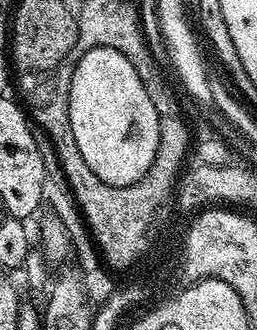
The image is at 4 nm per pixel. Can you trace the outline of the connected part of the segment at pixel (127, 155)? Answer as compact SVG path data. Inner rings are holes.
M98 45L84 53L73 71L68 105L73 139L77 139L82 158L97 178L111 185L131 185L146 175L158 147L160 110L146 94L133 63L121 51L111 49L109 45Z

